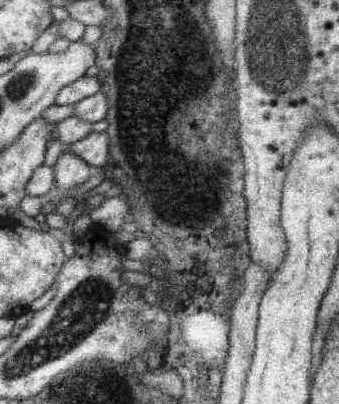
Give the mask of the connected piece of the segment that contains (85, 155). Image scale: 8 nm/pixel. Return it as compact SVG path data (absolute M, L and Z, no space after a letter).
M107 131L88 134L83 140L63 145L68 152L72 152L85 160L91 166L105 166L109 160L109 134Z

